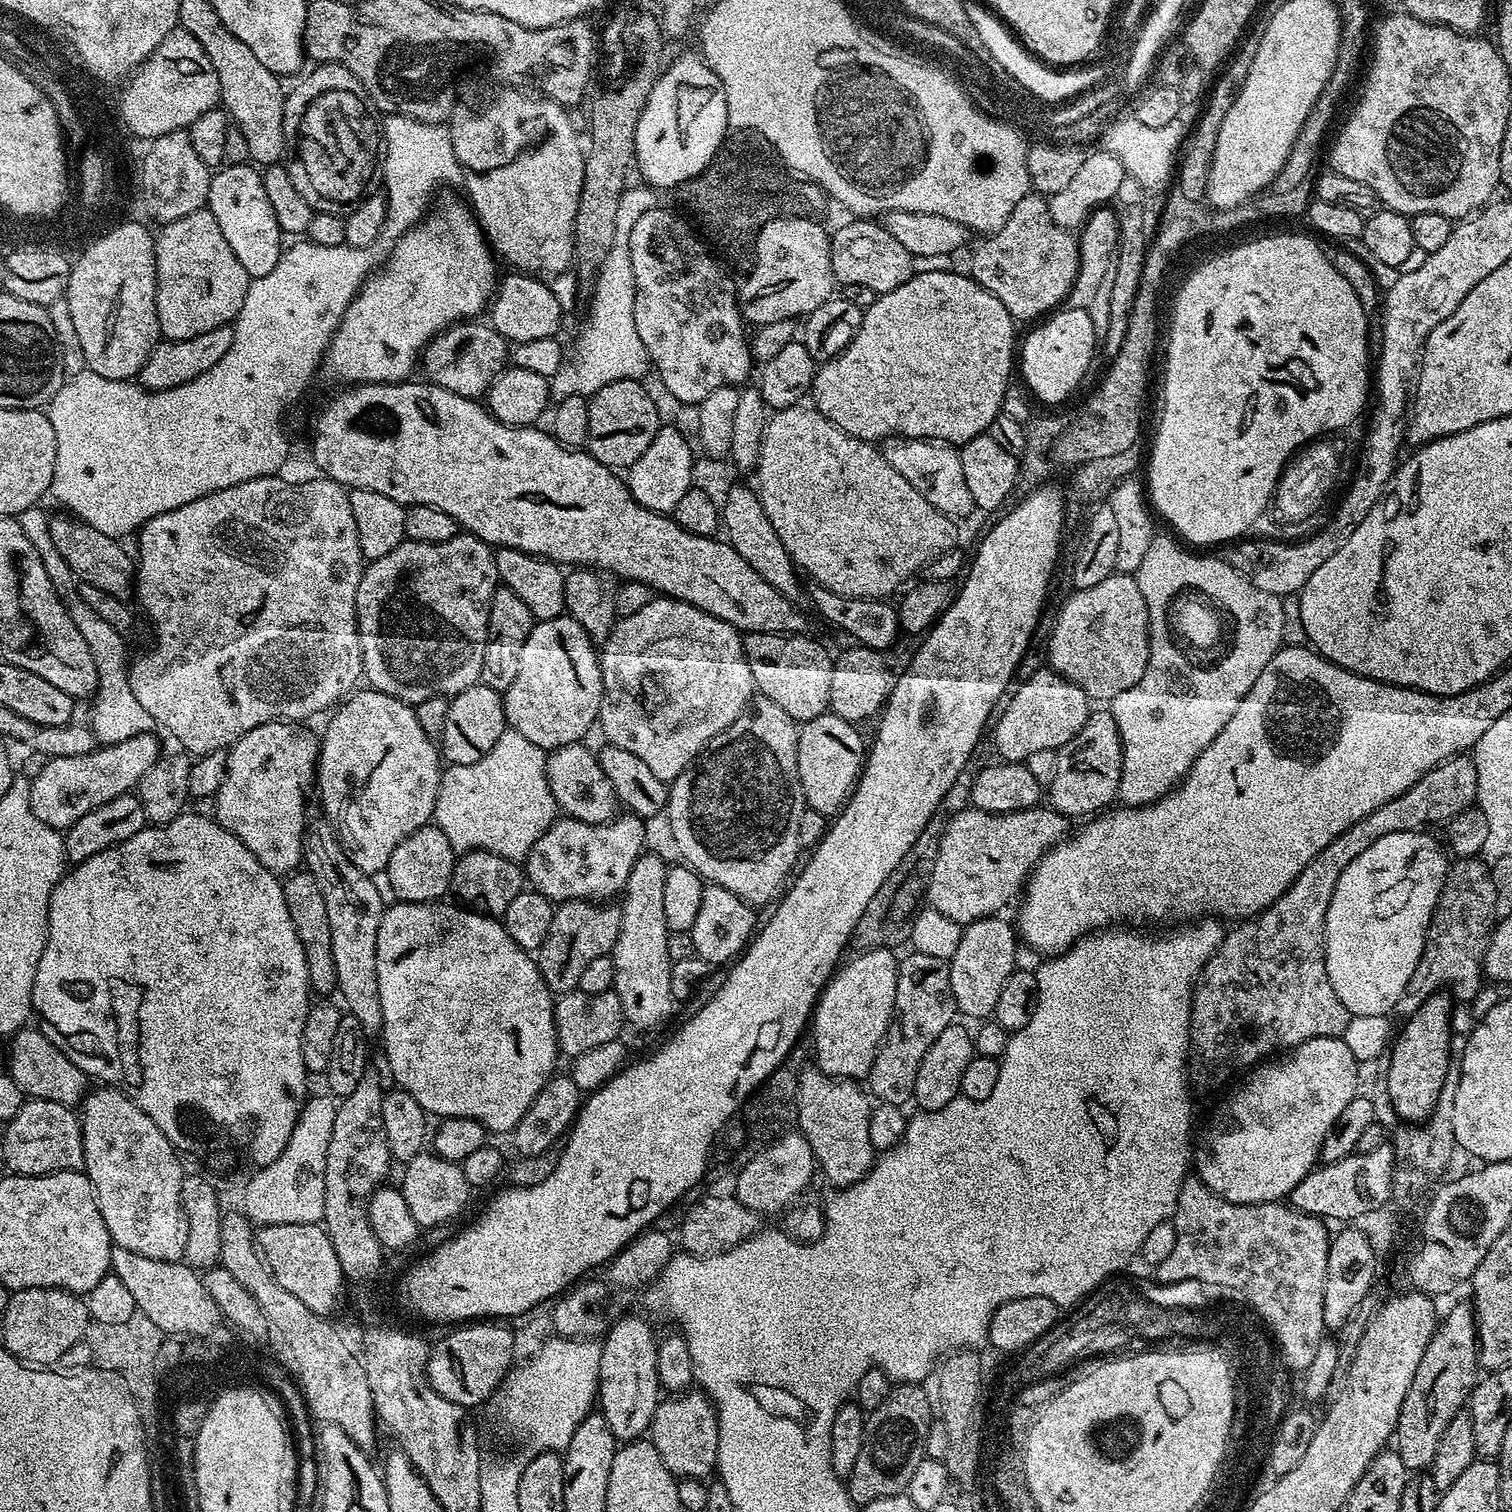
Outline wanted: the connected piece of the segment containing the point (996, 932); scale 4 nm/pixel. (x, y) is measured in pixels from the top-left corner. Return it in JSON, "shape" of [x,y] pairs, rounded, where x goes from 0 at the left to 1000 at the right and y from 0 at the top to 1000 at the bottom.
{"shape":[[[661,605],[653,606],[651,608],[646,608],[644,611],[637,612],[634,628],[631,628],[627,638],[628,655],[631,655],[632,669],[636,673],[641,672],[645,676],[650,675],[658,670],[660,665],[660,657],[665,652],[665,647],[673,642],[672,624],[673,616]]]}

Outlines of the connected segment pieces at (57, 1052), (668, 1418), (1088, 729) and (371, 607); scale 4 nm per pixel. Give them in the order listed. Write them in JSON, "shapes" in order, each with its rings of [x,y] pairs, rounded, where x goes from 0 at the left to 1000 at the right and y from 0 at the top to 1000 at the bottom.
{"shapes":[[[[17,679],[12,683],[8,683],[5,690],[5,711],[12,716],[17,726],[22,728],[32,728],[41,731],[50,733],[60,722],[60,713],[49,702],[46,702],[44,696],[36,692],[34,685],[28,685],[22,679]]],[[[456,919],[437,925],[431,938],[430,952],[435,959],[435,964],[440,967],[440,972],[443,972],[445,976],[453,979],[468,979],[474,974],[475,964],[475,938],[473,929],[464,919]]],[[[720,470],[718,480],[716,480],[716,483],[713,483],[713,485],[710,485],[710,488],[705,491],[705,493],[698,495],[697,502],[698,509],[696,511],[696,522],[694,524],[692,522],[692,526],[692,528],[693,526],[696,528],[694,529],[695,534],[703,540],[720,541],[732,535],[739,528],[742,515],[743,494],[735,470]]],[[[303,353],[298,356],[298,358],[274,358],[268,356],[255,369],[250,369],[245,371],[241,375],[239,382],[237,385],[237,393],[235,394],[235,413],[238,420],[238,429],[239,430],[240,449],[243,449],[243,454],[247,458],[258,459],[258,462],[263,462],[267,466],[276,466],[288,460],[298,462],[315,452],[320,437],[320,431],[323,427],[323,409],[324,409],[324,398],[327,396],[328,390],[331,386],[331,380],[328,374],[328,366],[326,360],[321,357],[316,356],[312,353]]]]}

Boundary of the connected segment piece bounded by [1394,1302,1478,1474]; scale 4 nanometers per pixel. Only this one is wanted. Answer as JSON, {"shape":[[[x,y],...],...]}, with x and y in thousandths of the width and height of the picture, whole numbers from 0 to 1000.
{"shape":[[[970,861],[962,864],[950,875],[950,881],[943,890],[943,896],[940,896],[940,901],[938,901],[935,914],[933,914],[933,919],[930,919],[923,941],[922,959],[932,974],[939,975],[946,972],[954,946],[956,946],[956,943],[959,943],[959,938],[970,929],[977,912],[976,868]]]}

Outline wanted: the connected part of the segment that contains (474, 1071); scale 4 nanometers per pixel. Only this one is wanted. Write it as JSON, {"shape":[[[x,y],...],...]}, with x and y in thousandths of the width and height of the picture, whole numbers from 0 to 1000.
{"shape":[[[259,597],[254,601],[254,606],[252,607],[250,612],[250,660],[253,663],[253,673],[255,677],[253,692],[258,701],[263,718],[267,722],[271,723],[274,729],[276,729],[281,735],[288,739],[293,738],[313,739],[317,741],[323,749],[331,746],[333,750],[336,750],[341,746],[345,737],[351,734],[358,718],[361,718],[361,716],[364,714],[368,708],[369,691],[366,679],[366,657],[359,651],[360,647],[350,628],[338,624],[336,616],[333,614],[330,608],[319,606],[301,597],[299,597],[300,599],[294,597],[296,597],[284,598]]]}

